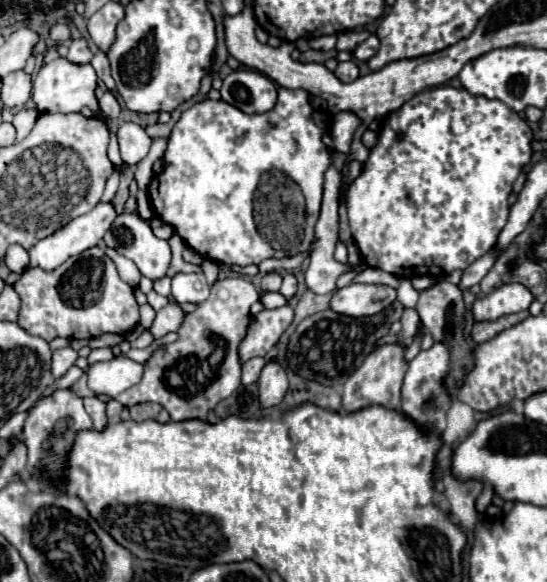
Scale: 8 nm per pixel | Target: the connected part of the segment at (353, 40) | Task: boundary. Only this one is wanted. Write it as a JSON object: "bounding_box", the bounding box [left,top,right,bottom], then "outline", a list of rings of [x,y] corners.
{"bounding_box":[336,31,373,51],"outline":[[[347,31],[339,35],[339,41],[336,43],[337,51],[353,51],[357,45],[361,45],[369,35],[373,35],[371,31]]]}

